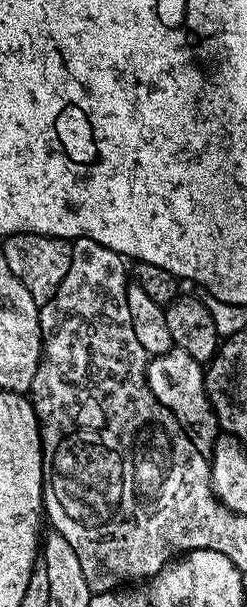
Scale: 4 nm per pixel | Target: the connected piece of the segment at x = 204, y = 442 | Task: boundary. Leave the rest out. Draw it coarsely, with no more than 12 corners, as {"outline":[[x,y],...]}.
{"outline":[[177,348],[146,364],[150,390],[200,453],[220,437],[203,363]]}

